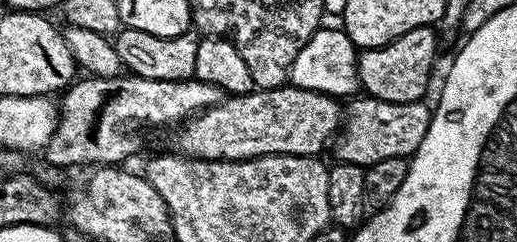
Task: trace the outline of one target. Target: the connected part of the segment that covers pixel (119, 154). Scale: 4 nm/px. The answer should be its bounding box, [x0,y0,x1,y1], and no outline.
[44,73,224,167]

